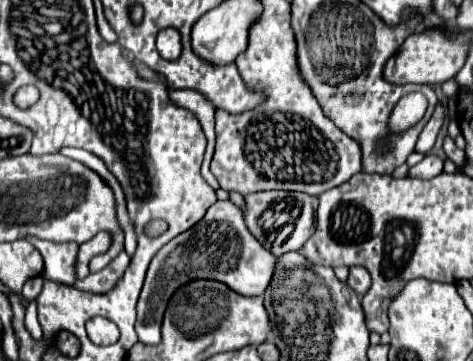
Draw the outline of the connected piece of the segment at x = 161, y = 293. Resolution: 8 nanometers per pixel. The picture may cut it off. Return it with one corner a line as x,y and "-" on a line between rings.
217,200
201,222
197,222
187,232
173,238
165,244
151,260
145,284
137,302
137,324
135,332
139,342
143,344
159,344
161,342
161,322
163,312
171,300
171,296
185,284
205,278
229,284
241,296
263,296
265,288
271,282
273,268
277,258
265,250
255,236
247,230
243,212
233,202

